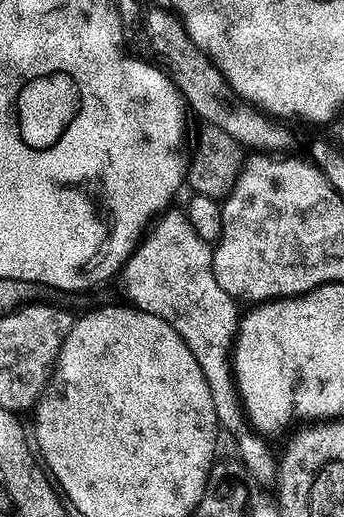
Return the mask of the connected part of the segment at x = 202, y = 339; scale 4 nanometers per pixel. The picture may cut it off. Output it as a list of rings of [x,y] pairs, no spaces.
[[[169,208],[151,223],[150,229],[136,245],[135,250],[124,263],[118,282],[124,285],[124,294],[129,303],[136,309],[146,312],[150,316],[158,316],[166,320],[182,336],[182,340],[194,352],[194,360],[198,360],[198,368],[206,376],[206,384],[210,384],[210,392],[214,396],[214,408],[221,427],[228,430],[236,437],[236,450],[244,461],[244,466],[261,482],[262,485],[271,487],[276,480],[277,459],[272,458],[272,450],[268,447],[269,439],[249,421],[246,413],[245,402],[241,398],[241,391],[237,386],[237,375],[234,373],[233,351],[237,341],[237,331],[240,329],[242,317],[241,307],[237,299],[232,298],[218,284],[212,271],[213,247],[198,232],[194,232],[194,224],[190,224],[187,213],[183,209]]]

